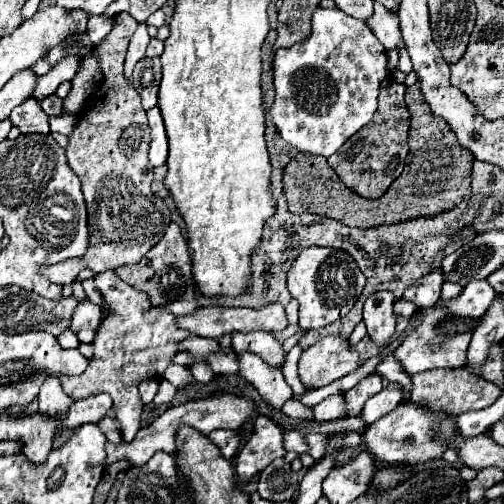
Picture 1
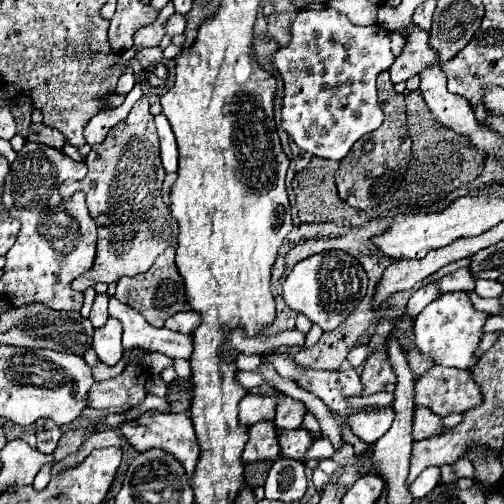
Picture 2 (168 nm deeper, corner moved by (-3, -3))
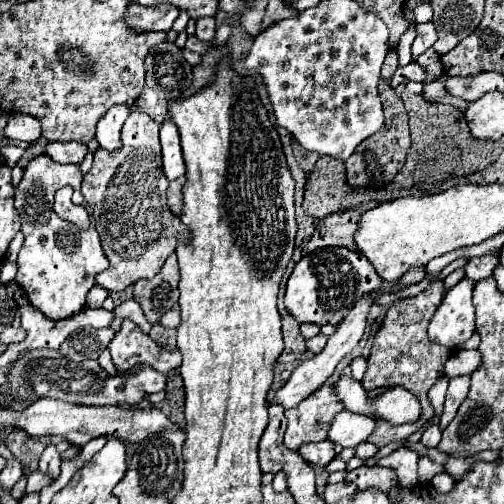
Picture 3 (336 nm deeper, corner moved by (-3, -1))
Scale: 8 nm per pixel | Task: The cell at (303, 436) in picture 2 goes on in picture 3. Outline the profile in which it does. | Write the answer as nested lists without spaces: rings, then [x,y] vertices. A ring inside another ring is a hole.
[[[328,440],[322,442],[312,442],[312,444],[304,444],[300,446],[298,454],[312,466],[326,466],[332,458],[334,458],[334,444]]]

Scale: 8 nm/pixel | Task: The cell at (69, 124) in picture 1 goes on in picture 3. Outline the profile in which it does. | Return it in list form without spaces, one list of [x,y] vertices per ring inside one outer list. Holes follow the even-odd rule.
[[[114,106],[108,110],[108,114],[104,114],[104,118],[100,118],[96,126],[96,140],[102,148],[110,152],[120,148],[120,128],[128,114],[130,114],[128,106]]]

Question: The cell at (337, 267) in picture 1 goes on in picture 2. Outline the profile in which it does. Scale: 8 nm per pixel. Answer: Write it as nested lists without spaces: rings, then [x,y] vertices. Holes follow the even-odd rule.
[[[328,250],[314,254],[292,268],[284,282],[282,298],[290,310],[304,314],[312,324],[318,324],[324,330],[334,330],[362,302],[366,296],[366,286],[368,276],[364,268],[348,252]]]

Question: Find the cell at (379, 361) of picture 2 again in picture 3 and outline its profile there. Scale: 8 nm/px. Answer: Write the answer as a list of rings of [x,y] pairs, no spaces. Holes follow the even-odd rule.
[[[436,280],[424,292],[420,292],[412,298],[404,298],[404,300],[394,302],[388,308],[382,326],[374,334],[374,344],[372,344],[372,350],[370,350],[370,356],[368,356],[368,368],[366,368],[362,386],[366,390],[374,390],[374,388],[380,388],[380,386],[382,388],[402,386],[402,388],[410,390],[422,404],[422,420],[416,422],[416,424],[393,426],[381,418],[375,418],[376,430],[372,432],[368,442],[376,444],[378,448],[382,448],[390,442],[396,442],[396,440],[406,440],[412,432],[416,432],[420,426],[424,426],[434,416],[434,408],[428,400],[428,390],[432,388],[432,384],[436,384],[438,378],[444,376],[444,362],[448,360],[450,352],[444,346],[434,344],[434,342],[428,340],[426,326],[428,326],[434,310],[438,308],[442,296],[444,296],[442,282]],[[440,366],[442,366],[442,372],[440,372]]]

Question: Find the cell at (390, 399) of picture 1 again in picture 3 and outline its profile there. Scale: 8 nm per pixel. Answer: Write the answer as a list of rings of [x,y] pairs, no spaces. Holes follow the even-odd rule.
[[[342,410],[336,414],[330,430],[328,430],[328,440],[344,446],[344,448],[354,448],[360,442],[366,442],[368,436],[374,432],[376,420],[364,414],[354,414],[348,410]]]

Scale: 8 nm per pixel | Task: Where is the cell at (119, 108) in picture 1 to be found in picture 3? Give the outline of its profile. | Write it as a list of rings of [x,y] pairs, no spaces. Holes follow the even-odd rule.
[[[136,106],[122,126],[122,146],[114,152],[98,148],[94,164],[82,180],[82,194],[92,206],[96,230],[110,262],[108,270],[96,276],[96,284],[108,292],[120,292],[138,278],[156,276],[164,260],[176,250],[176,242],[188,236],[188,228],[166,204],[168,178],[162,170],[158,126]]]

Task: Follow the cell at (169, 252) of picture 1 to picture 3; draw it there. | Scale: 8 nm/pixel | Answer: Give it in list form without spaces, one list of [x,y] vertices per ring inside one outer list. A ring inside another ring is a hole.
[[[170,254],[168,260],[164,262],[164,266],[160,268],[160,272],[150,278],[150,280],[136,280],[134,284],[134,300],[142,306],[144,310],[144,316],[150,324],[158,324],[160,318],[168,312],[168,310],[174,310],[176,304],[178,304],[178,280],[180,280],[180,270],[178,270],[178,262],[176,262],[176,254]]]

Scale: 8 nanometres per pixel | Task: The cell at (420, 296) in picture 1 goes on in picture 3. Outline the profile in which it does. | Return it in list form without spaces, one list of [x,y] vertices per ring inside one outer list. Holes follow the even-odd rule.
[[[492,252],[480,258],[470,258],[464,266],[464,272],[468,278],[472,278],[472,282],[480,282],[492,274],[496,264],[498,264],[498,252]]]

